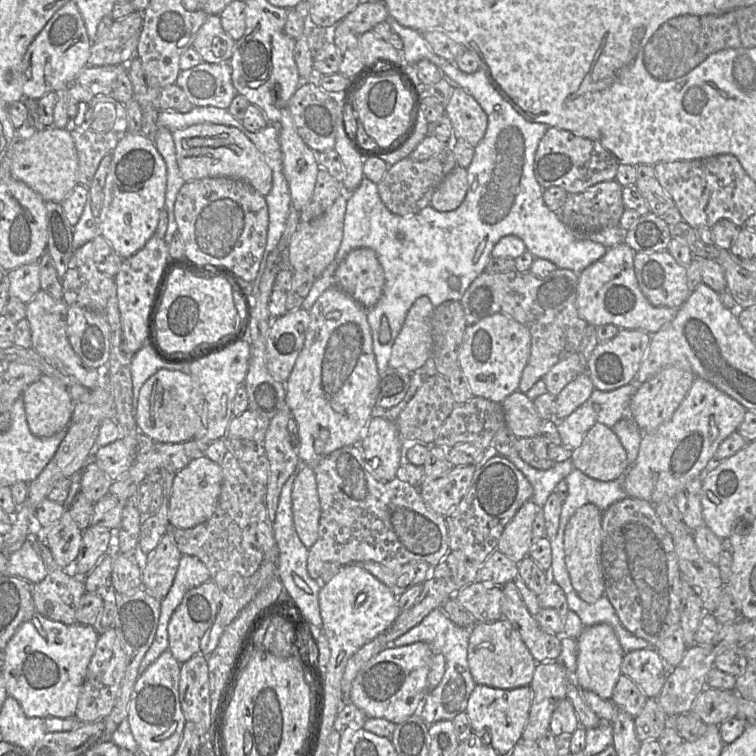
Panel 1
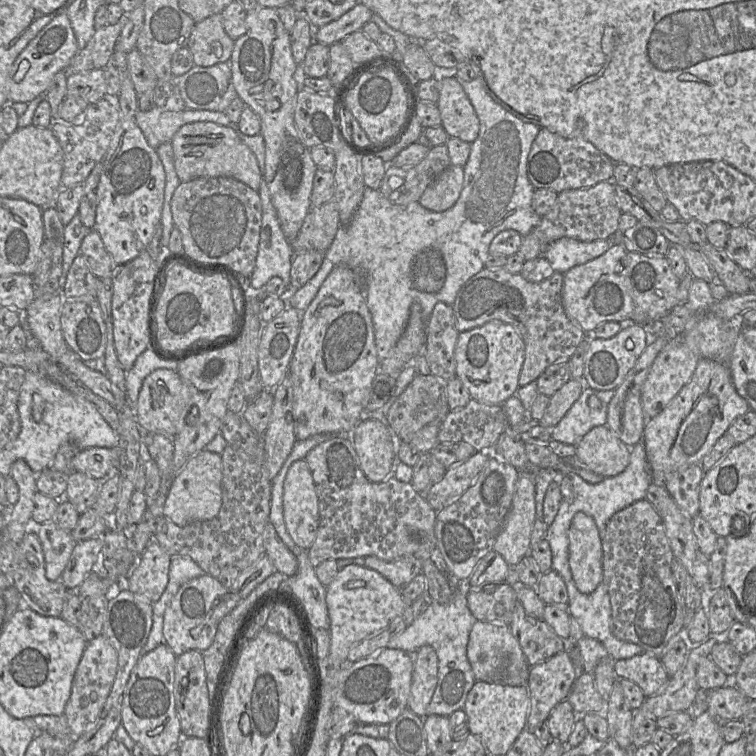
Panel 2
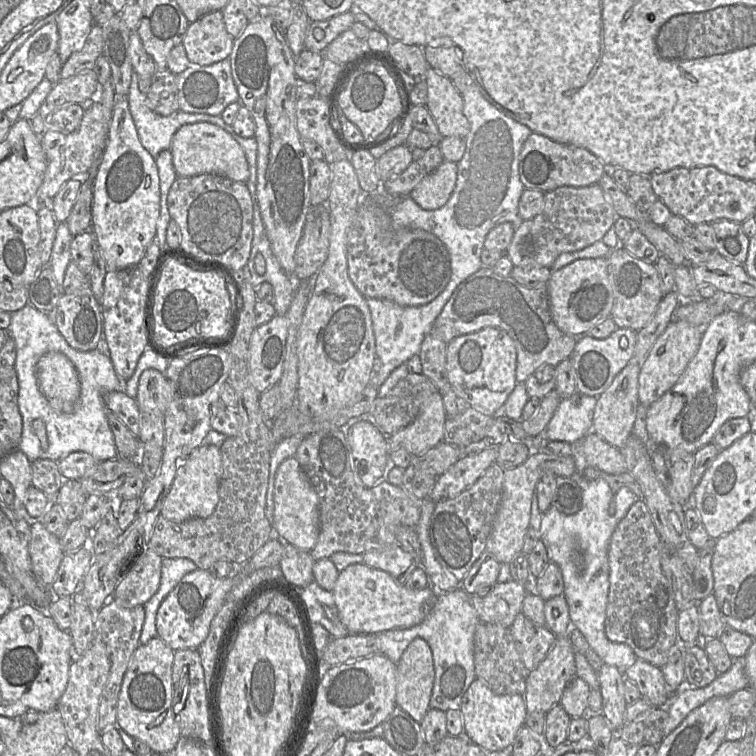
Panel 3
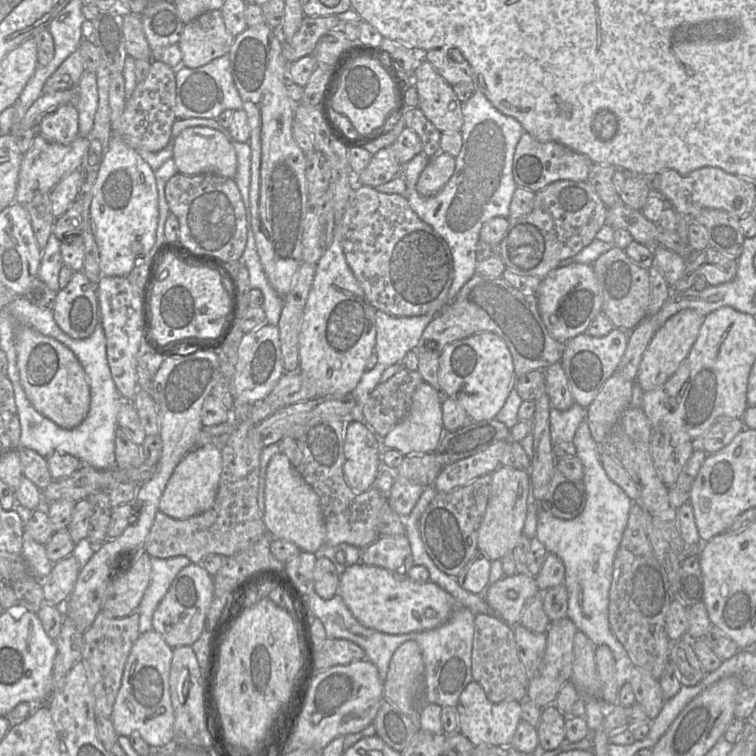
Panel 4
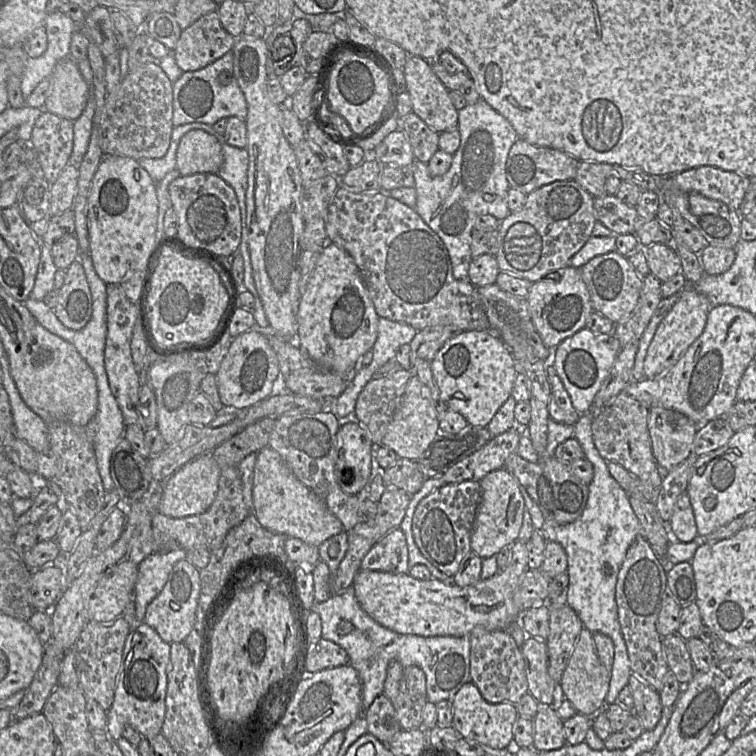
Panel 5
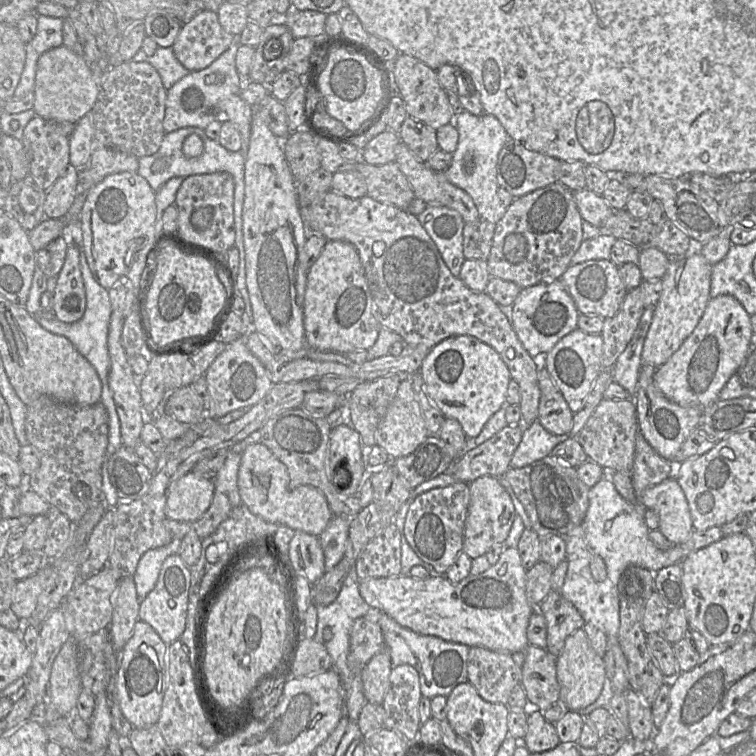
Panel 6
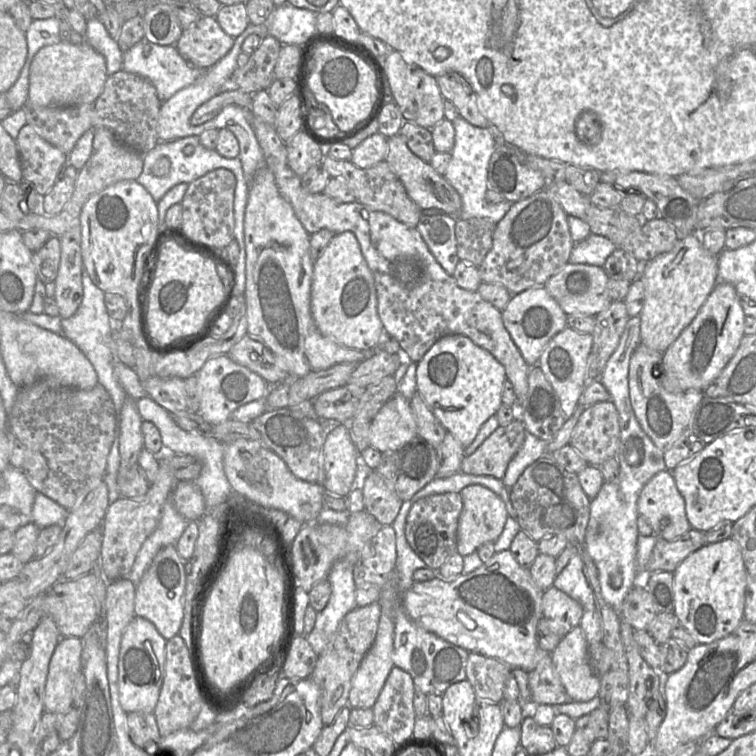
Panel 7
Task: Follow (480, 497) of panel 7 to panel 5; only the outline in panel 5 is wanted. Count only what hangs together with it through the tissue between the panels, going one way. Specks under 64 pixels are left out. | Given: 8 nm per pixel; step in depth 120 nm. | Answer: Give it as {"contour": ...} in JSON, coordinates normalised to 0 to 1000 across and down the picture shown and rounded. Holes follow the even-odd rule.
{"contour":[[[667,618],[649,623],[634,639],[636,661],[630,676],[622,722],[635,738],[643,739],[656,735],[667,724],[684,716],[696,671],[688,642]]]}

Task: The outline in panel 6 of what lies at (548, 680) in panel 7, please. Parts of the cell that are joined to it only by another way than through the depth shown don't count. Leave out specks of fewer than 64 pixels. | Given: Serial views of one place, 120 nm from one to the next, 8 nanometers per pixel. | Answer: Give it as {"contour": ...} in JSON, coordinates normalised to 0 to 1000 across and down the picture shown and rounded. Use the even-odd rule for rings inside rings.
{"contour":[[[698,853],[690,882],[689,906],[701,937],[721,940],[739,929],[739,905],[735,893],[735,870],[722,858]]]}

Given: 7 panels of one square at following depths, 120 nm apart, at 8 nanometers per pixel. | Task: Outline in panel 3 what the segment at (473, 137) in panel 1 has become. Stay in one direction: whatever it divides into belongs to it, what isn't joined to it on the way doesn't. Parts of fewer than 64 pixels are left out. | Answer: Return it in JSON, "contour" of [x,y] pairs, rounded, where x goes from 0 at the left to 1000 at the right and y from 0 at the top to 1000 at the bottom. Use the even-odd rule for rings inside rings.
{"contour":[[[570,89],[566,90],[566,93],[563,94],[563,97],[561,98],[560,102],[556,102],[553,104],[561,104],[565,111],[565,115],[566,115],[565,142],[566,142],[569,149],[571,151],[583,179],[586,181],[604,180],[604,181],[616,183],[622,175],[622,163],[614,151],[612,127],[604,119],[599,107],[594,102],[578,95],[575,91],[573,91]]]}

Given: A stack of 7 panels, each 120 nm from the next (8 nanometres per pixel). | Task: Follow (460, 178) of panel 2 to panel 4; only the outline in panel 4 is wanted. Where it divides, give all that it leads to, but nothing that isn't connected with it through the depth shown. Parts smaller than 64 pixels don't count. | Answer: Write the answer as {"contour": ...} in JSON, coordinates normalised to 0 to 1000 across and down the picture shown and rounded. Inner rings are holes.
{"contour":[[[582,200],[569,209],[566,218],[558,226],[552,253],[561,261],[570,261],[581,255],[598,234],[603,222],[603,209]]]}

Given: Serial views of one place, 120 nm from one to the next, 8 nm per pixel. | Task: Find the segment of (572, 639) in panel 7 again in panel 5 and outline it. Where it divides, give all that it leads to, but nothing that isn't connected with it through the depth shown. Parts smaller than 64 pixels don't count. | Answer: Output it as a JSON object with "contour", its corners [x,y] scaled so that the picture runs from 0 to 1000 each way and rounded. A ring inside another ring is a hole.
{"contour":[[[771,831],[739,903],[739,918],[759,934],[762,943],[780,947],[800,931],[806,913],[807,889],[794,876],[784,837]]]}

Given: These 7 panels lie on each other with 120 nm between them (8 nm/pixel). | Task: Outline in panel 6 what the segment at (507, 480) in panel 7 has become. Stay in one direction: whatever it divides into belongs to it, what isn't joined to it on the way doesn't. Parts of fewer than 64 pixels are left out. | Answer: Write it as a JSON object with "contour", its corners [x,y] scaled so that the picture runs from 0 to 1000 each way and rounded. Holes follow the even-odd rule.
{"contour":[[[713,557],[700,563],[692,561],[690,582],[680,598],[675,618],[690,619],[726,603],[731,593],[751,577],[725,571]]]}

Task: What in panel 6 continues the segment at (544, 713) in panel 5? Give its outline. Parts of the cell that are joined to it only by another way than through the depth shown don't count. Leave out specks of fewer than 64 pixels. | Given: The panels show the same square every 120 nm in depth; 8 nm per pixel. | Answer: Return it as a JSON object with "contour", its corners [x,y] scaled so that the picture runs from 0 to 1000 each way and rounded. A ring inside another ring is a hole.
{"contour":[[[701,937],[697,944],[697,968],[688,980],[702,996],[716,996],[734,991],[742,981],[735,968],[734,956],[720,950],[713,938]]]}

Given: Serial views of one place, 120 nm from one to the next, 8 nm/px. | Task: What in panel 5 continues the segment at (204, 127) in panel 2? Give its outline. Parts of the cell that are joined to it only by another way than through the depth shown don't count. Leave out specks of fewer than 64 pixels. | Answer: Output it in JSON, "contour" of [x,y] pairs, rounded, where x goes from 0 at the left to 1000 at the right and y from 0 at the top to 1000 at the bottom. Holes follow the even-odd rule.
{"contour":[[[255,171],[239,183],[233,202],[233,224],[239,233],[287,230],[295,216],[294,192],[272,173]]]}

